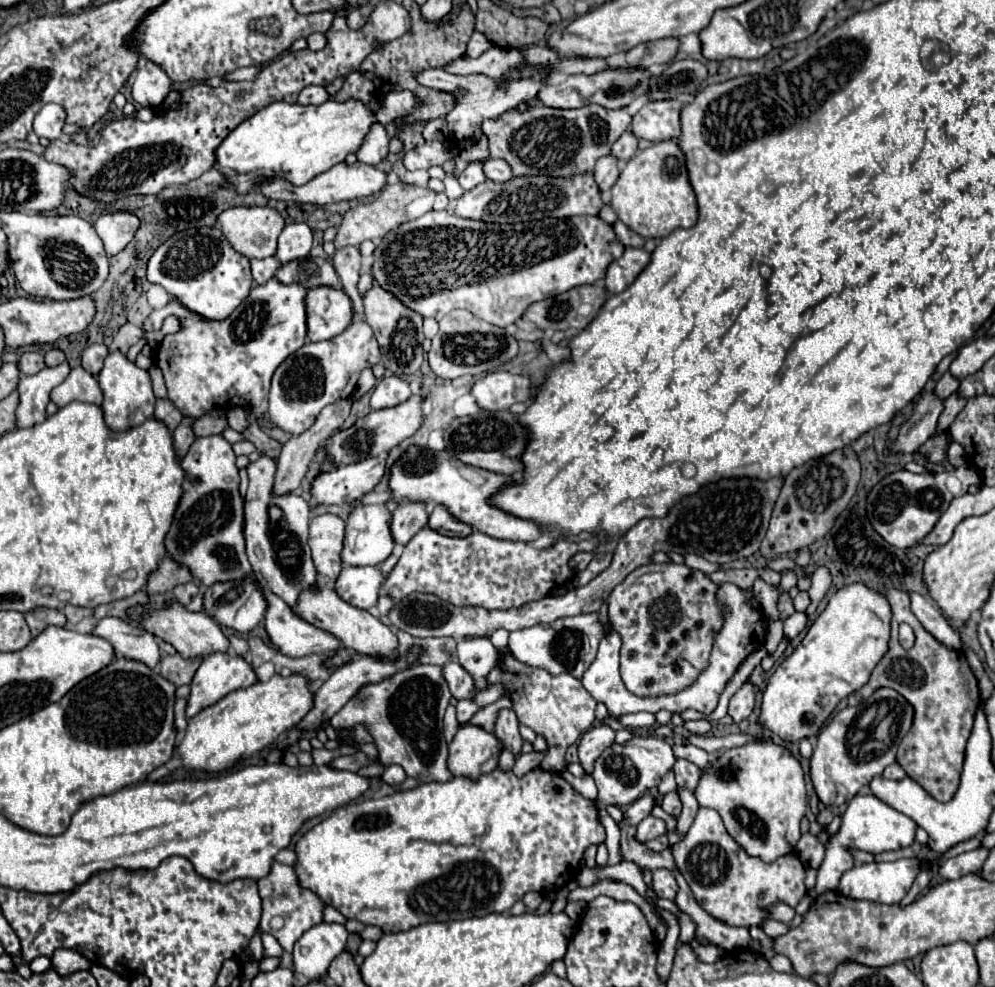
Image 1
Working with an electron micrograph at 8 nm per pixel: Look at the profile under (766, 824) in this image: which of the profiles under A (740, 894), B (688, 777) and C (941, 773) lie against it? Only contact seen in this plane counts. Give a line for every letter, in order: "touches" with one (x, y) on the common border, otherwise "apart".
A: touches (739, 842)
B: touches (697, 781)
C: apart

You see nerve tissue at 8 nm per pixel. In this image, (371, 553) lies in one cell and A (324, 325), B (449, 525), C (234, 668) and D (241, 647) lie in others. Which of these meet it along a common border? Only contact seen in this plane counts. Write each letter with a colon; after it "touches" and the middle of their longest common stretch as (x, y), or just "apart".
A: apart
B: apart
C: apart
D: apart

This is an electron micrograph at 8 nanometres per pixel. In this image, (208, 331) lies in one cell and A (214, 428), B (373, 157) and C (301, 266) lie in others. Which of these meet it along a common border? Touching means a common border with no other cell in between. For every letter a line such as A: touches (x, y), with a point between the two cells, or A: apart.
A: touches (204, 414)
B: apart
C: touches (292, 283)

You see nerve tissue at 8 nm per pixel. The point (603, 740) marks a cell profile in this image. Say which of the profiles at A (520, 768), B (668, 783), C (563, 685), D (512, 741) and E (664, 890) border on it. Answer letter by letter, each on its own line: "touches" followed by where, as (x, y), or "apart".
A: apart
B: apart
C: touches (587, 730)
D: apart
E: apart

